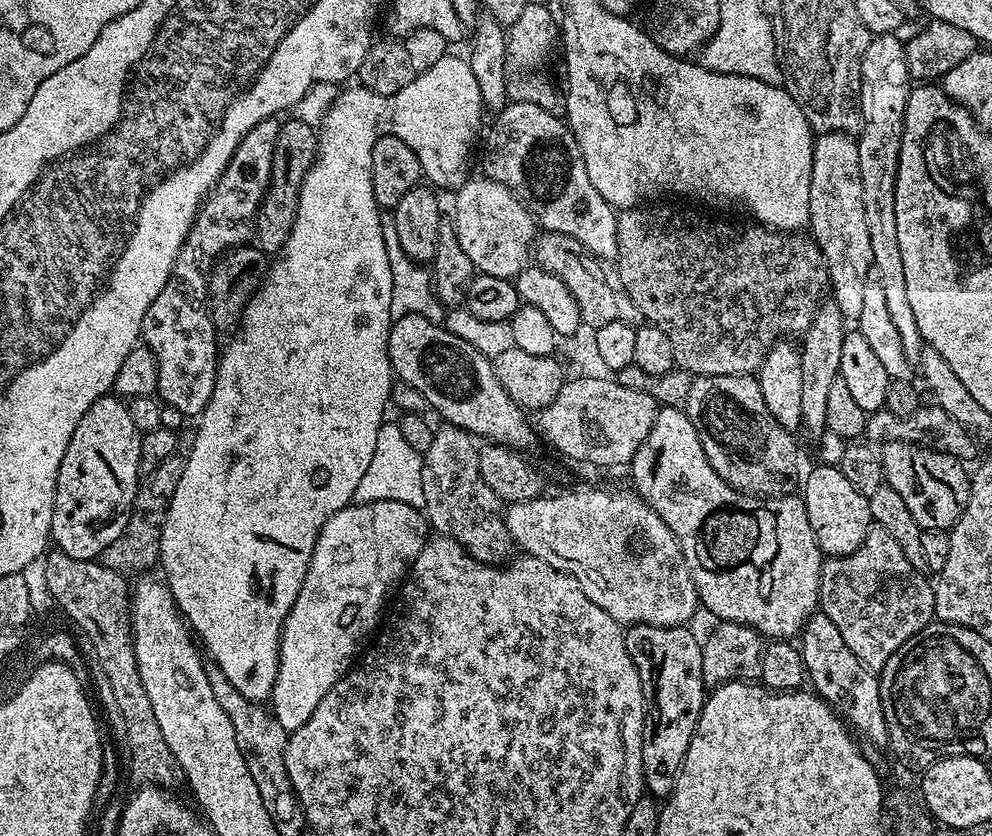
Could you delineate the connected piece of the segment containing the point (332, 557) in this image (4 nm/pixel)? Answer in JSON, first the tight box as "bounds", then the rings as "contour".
{"bounds":[270,500,430,733],"contour":[[[389,500],[369,504],[353,502],[338,510],[338,514],[334,514],[326,526],[322,526],[306,578],[302,582],[302,590],[298,590],[298,598],[294,598],[294,606],[290,606],[290,614],[284,619],[284,629],[280,635],[280,661],[272,687],[270,711],[288,733],[298,730],[298,726],[302,726],[302,722],[314,714],[318,702],[326,698],[329,690],[369,647],[389,603],[388,591],[392,587],[393,591],[405,579],[406,570],[416,561],[429,536],[430,528],[421,509],[406,506],[406,502]]]}

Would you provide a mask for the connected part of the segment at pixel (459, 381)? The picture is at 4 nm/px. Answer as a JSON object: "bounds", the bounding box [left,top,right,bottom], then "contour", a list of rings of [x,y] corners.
{"bounds":[388,315,538,450],"contour":[[[408,315],[393,319],[392,328],[388,331],[388,357],[392,363],[392,371],[401,380],[405,380],[414,390],[422,390],[429,409],[437,412],[441,421],[453,424],[455,428],[463,428],[471,432],[473,437],[493,444],[505,444],[507,448],[529,450],[538,439],[537,429],[528,421],[529,413],[506,394],[502,382],[498,382],[495,363],[482,354],[482,350],[474,350],[466,338],[458,338],[458,334],[450,334],[443,323],[428,321],[420,315]]]}

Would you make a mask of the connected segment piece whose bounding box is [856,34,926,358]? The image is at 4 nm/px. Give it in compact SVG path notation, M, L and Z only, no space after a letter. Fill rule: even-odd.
M873 35L872 41L866 46L866 54L862 54L860 63L860 130L856 145L858 146L858 174L862 178L862 202L866 206L866 226L870 226L870 254L872 255L872 267L874 269L874 279L880 283L882 290L886 293L886 306L889 307L890 318L894 321L894 326L898 328L898 334L902 334L902 350L910 357L919 357L921 349L926 345L920 331L918 322L914 322L914 309L910 307L910 302L906 299L906 273L902 266L902 249L898 246L898 218L894 218L894 186L896 185L896 175L898 174L898 154L900 153L900 139L904 129L904 115L906 114L906 102L910 91L910 77L906 66L906 54L904 53L905 41L899 40L900 36L893 35Z

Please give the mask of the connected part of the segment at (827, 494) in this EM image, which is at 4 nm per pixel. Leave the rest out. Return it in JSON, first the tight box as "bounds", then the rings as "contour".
{"bounds":[802,467,872,557],"contour":[[[819,467],[809,476],[807,473],[802,484],[802,499],[806,506],[806,518],[810,518],[810,530],[814,530],[814,538],[825,557],[849,556],[858,550],[858,546],[862,546],[872,524],[868,497],[858,494],[858,490],[854,490],[854,486],[842,478],[839,467]]]}

